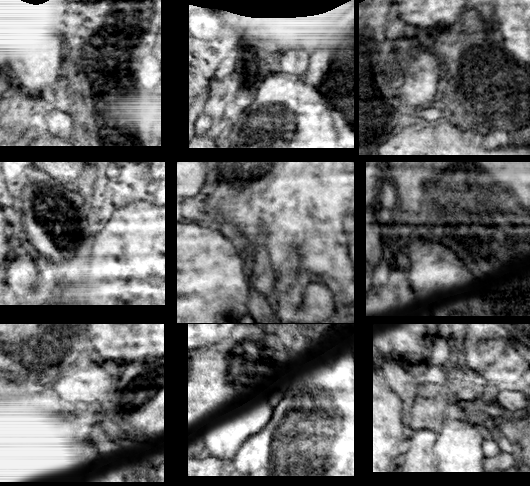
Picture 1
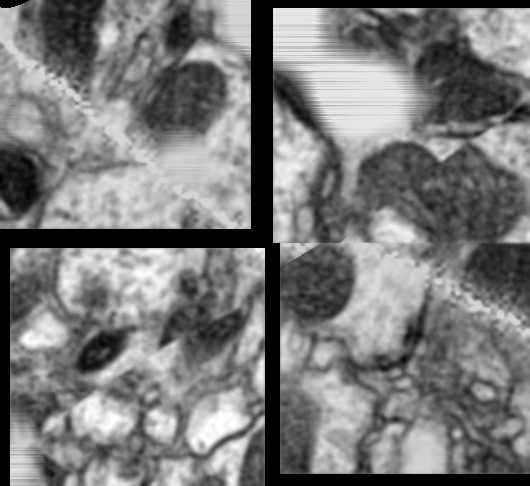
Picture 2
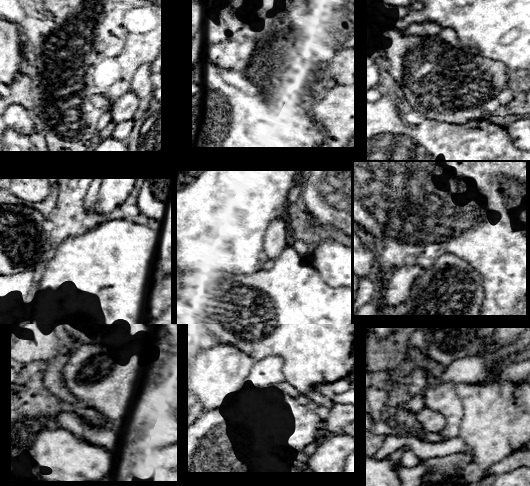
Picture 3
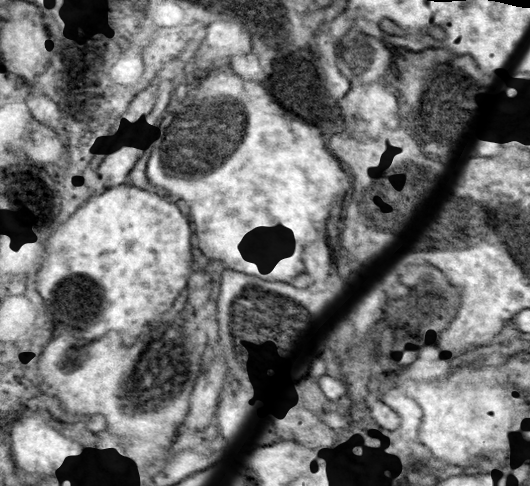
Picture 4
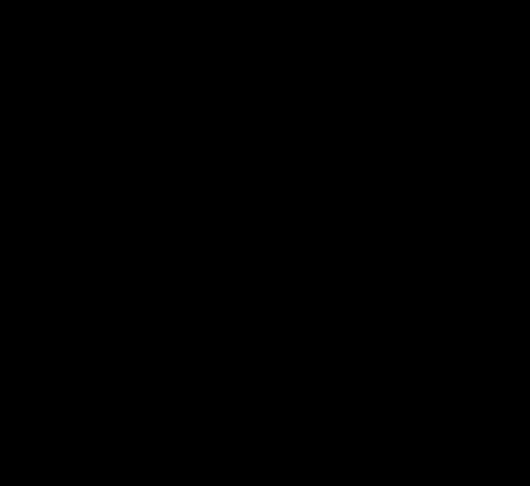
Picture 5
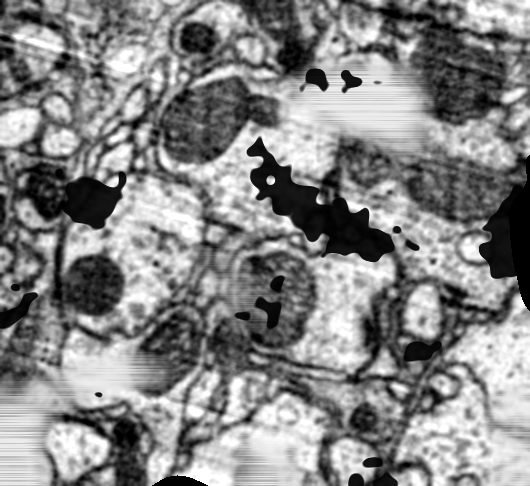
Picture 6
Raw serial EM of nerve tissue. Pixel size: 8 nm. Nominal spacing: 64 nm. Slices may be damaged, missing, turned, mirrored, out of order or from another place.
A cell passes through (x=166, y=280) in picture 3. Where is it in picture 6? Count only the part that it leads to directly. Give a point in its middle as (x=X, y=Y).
(x=208, y=285)

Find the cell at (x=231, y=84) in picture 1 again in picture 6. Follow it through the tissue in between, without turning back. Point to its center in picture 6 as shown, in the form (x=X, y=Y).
(x=134, y=109)

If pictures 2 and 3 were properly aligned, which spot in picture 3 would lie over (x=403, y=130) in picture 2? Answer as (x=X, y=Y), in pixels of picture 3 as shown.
(x=389, y=118)

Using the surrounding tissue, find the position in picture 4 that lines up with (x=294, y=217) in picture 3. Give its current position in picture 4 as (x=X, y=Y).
(x=337, y=231)

